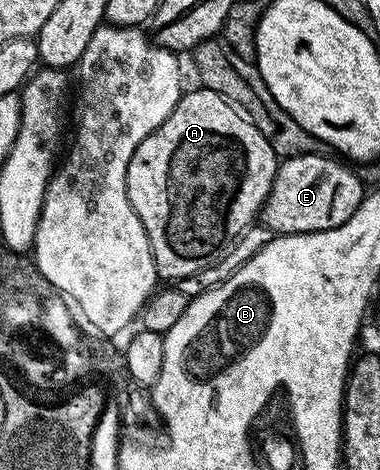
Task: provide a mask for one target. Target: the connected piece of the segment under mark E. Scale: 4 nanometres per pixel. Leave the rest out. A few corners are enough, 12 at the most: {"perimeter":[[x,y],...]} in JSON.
{"perimeter":[[284,157],[260,214],[283,236],[343,226],[363,199],[348,163]]}

